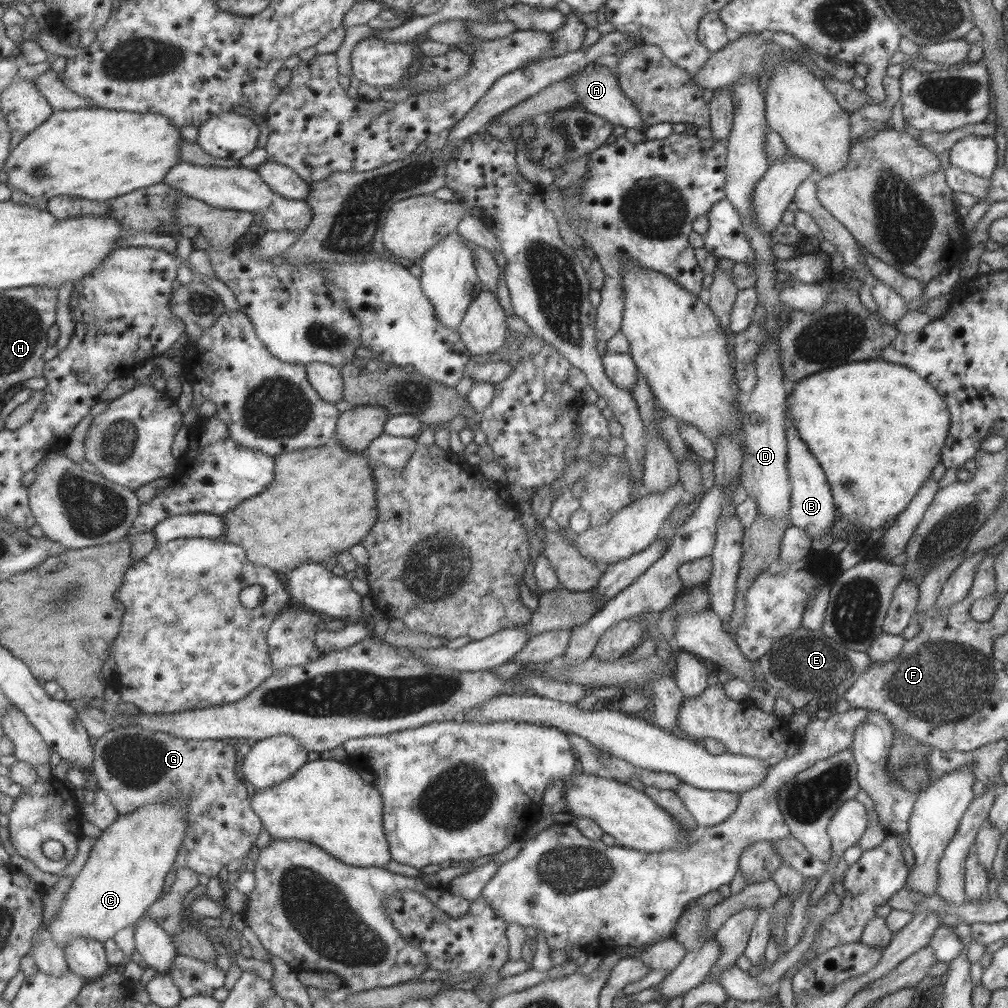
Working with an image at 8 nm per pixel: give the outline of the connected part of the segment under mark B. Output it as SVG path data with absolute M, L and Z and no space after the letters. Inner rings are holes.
M784 415L786 422L785 440L787 440L787 472L790 484L790 525L802 528L811 539L822 538L830 532L833 522L837 519L835 503L832 499L830 486L827 484L822 468L799 439L790 416Z

